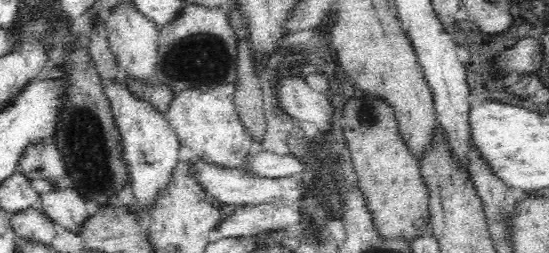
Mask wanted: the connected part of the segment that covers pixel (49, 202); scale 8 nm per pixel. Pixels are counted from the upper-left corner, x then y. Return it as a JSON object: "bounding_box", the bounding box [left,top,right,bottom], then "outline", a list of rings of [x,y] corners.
{"bounding_box":[40,188,92,235],"outline":[[[70,188],[52,189],[40,196],[42,212],[52,221],[74,235],[82,235],[85,223],[92,213],[88,212],[84,199]]]}

